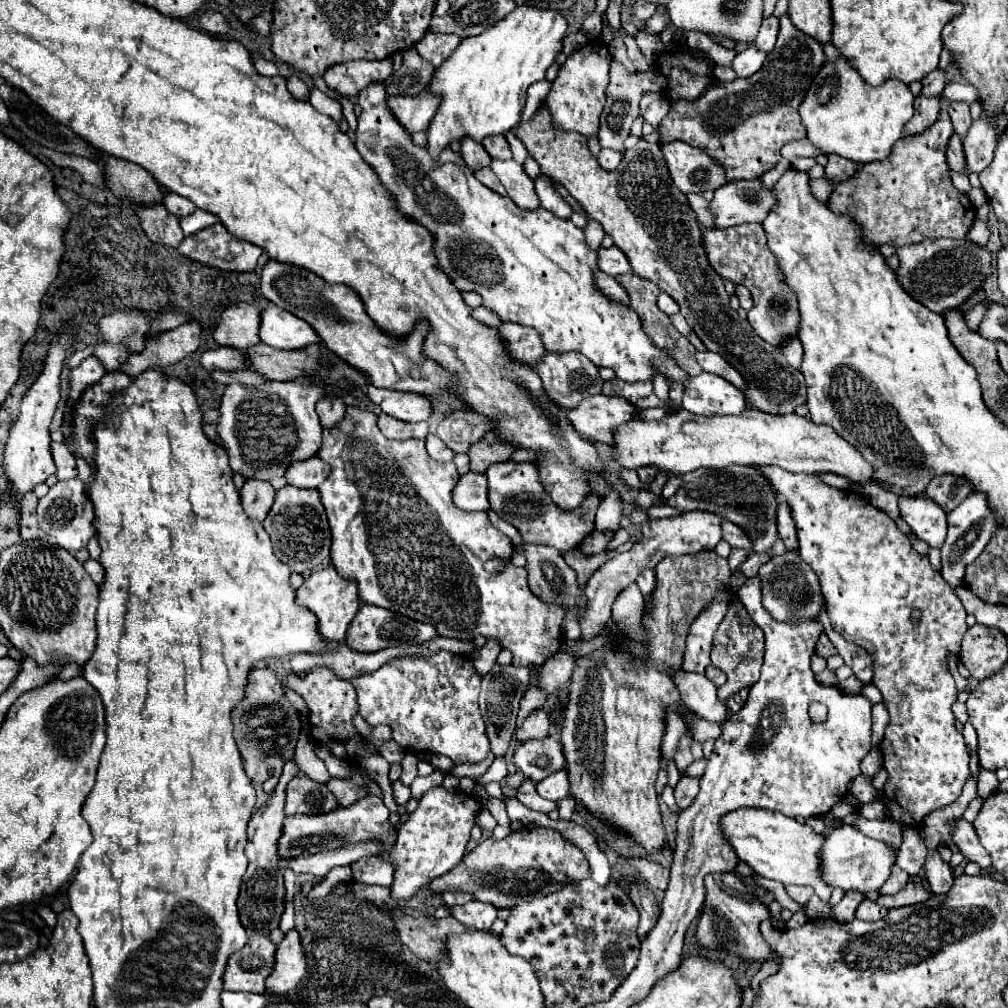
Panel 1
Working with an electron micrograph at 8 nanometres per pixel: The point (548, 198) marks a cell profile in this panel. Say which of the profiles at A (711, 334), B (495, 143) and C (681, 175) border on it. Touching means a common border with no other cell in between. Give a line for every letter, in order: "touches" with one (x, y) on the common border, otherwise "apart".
A: touches (547, 176)
B: apart
C: apart

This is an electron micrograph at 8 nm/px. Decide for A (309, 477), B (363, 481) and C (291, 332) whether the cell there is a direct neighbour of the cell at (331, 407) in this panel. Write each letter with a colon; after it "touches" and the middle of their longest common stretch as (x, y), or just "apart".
A: apart
B: touches (332, 427)
C: apart

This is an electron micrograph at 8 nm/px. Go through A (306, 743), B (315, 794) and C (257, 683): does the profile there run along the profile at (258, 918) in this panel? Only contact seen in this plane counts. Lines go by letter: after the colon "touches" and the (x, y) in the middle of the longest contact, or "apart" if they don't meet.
A: touches (297, 765)
B: touches (285, 794)
C: touches (283, 766)

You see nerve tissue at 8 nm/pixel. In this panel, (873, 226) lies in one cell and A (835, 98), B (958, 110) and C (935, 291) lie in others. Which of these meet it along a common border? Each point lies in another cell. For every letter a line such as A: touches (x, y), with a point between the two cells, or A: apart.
A: touches (886, 157)
B: touches (950, 120)
C: touches (931, 240)

